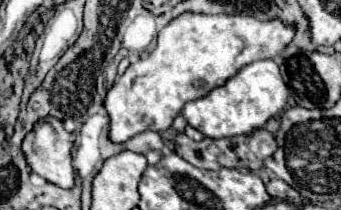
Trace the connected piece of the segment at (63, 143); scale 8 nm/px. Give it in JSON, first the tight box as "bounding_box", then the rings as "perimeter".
{"bounding_box":[23,118,75,188],"perimeter":[[[55,118],[39,120],[35,124],[35,128],[23,140],[23,152],[25,152],[27,164],[31,166],[31,170],[61,188],[75,186],[75,168],[73,168],[73,160],[71,160],[71,148],[73,148],[71,134]]]}

